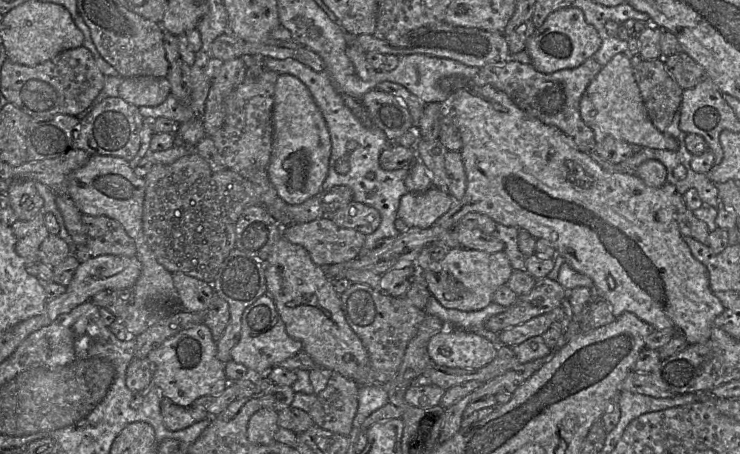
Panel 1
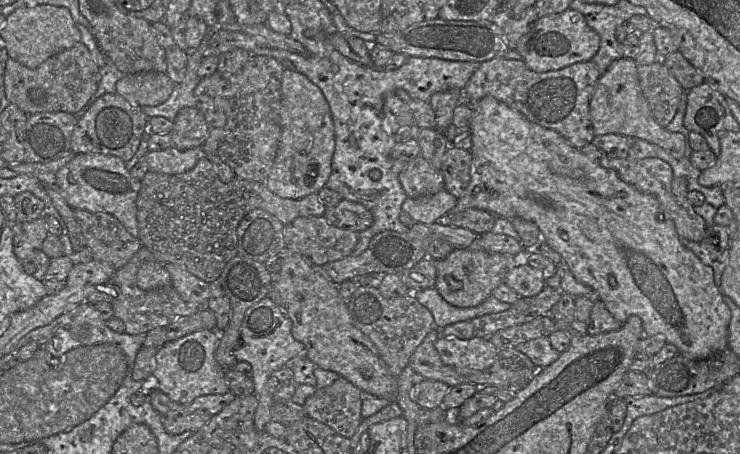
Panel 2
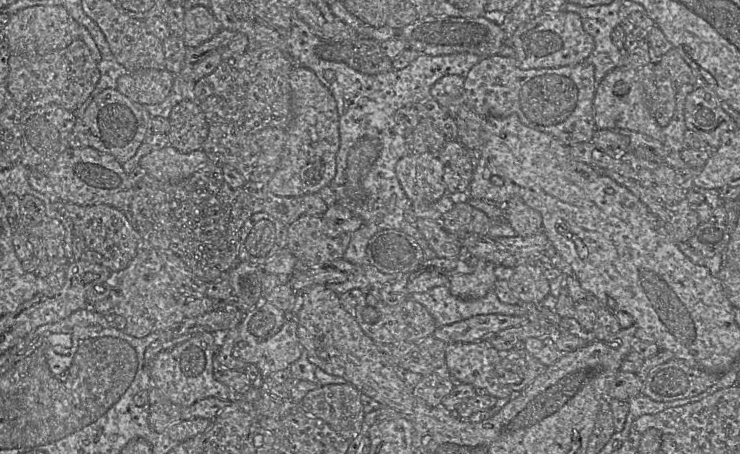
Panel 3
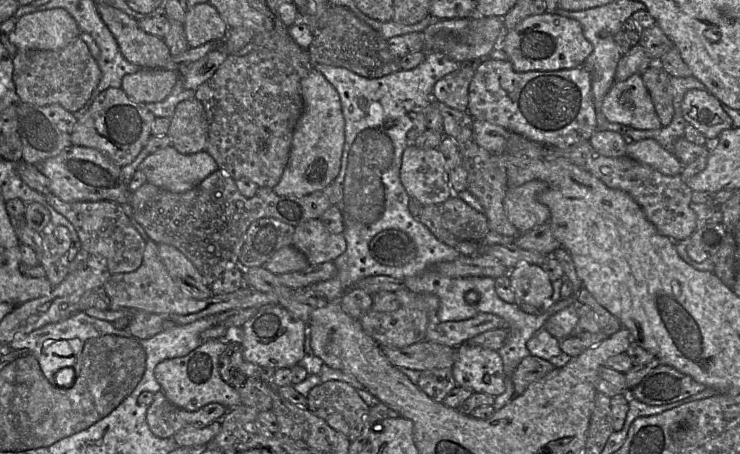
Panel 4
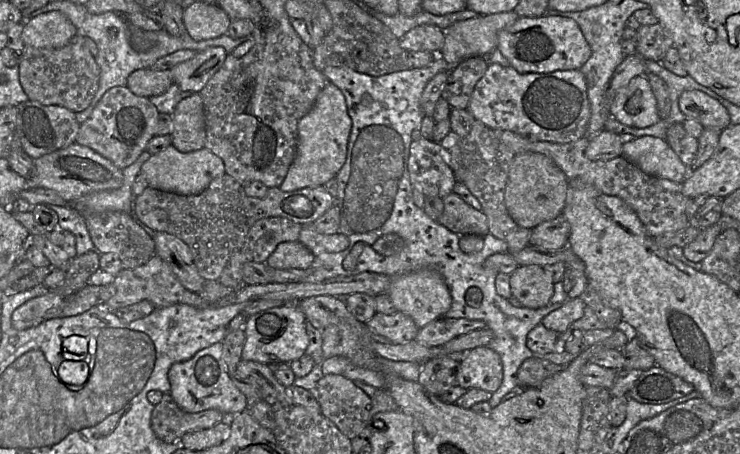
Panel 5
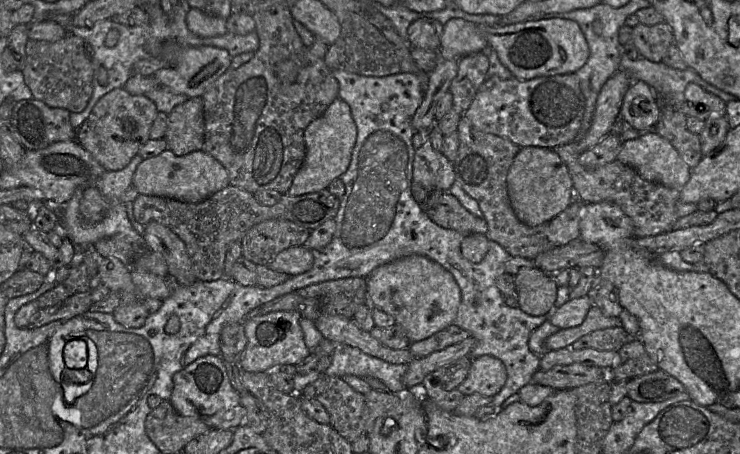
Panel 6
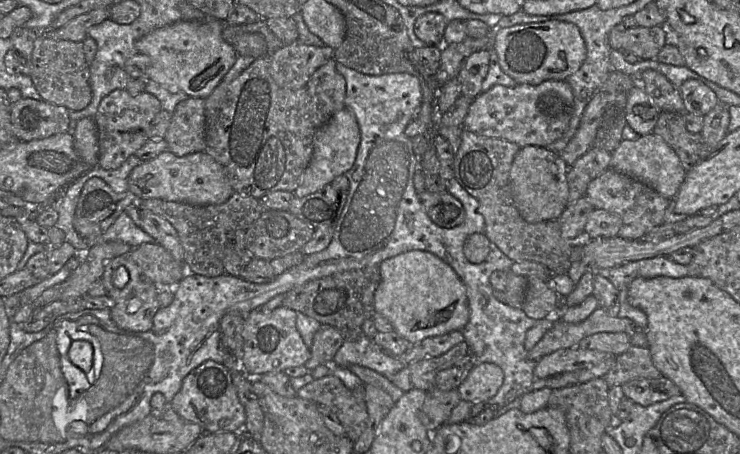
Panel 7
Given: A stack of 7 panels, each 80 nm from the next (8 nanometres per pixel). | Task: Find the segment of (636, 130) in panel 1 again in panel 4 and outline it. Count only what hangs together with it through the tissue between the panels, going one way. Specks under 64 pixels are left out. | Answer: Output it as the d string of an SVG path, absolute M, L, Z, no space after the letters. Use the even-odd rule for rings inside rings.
M641 74L615 81L605 95L601 112L607 121L640 130L662 127Z

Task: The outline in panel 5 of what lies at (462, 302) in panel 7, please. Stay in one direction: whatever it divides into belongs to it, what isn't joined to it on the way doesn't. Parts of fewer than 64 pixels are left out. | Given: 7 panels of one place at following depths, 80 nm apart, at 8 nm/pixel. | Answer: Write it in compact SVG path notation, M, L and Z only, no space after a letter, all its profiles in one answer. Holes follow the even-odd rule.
M425 268L391 278L387 295L395 308L399 312L410 316L419 329L445 317L451 308L452 297L450 290L438 271Z

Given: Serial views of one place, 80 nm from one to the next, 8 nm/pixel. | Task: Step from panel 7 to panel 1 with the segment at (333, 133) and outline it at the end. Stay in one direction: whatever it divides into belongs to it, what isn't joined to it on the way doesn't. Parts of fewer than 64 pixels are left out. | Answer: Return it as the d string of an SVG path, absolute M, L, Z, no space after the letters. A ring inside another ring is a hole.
M280 74L275 85L273 105L273 141L267 174L278 196L289 205L298 205L318 195L327 176L331 139L324 117L307 86L297 77Z

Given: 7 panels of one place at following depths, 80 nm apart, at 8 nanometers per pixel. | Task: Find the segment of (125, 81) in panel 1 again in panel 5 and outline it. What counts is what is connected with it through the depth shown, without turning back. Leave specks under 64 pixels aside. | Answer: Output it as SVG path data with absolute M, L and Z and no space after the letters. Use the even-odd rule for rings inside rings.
M148 68L132 72L126 87L136 96L150 98L165 93L172 84L169 71Z

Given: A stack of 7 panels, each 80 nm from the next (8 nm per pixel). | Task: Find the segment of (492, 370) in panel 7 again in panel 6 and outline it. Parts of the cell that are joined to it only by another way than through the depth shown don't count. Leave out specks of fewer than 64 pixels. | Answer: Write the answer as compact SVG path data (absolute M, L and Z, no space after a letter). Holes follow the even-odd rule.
M482 355L472 359L469 372L457 389L465 396L477 393L492 398L501 390L506 378L506 368L500 359Z

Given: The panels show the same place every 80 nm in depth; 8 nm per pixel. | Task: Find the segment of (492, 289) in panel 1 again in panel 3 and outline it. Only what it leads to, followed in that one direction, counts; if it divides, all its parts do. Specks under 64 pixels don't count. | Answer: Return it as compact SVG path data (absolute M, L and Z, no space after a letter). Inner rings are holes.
M469 258L468 263L473 271L453 275L449 281L449 290L452 295L462 299L482 298L494 288L502 271L494 263L483 259Z

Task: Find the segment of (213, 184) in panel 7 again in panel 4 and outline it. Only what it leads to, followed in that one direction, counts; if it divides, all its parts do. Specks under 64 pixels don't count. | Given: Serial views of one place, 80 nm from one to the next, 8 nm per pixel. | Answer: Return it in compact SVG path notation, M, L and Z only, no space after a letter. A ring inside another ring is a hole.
M173 146L149 154L139 169L151 184L174 192L191 190L207 176L219 169L207 151L196 154L181 154Z

